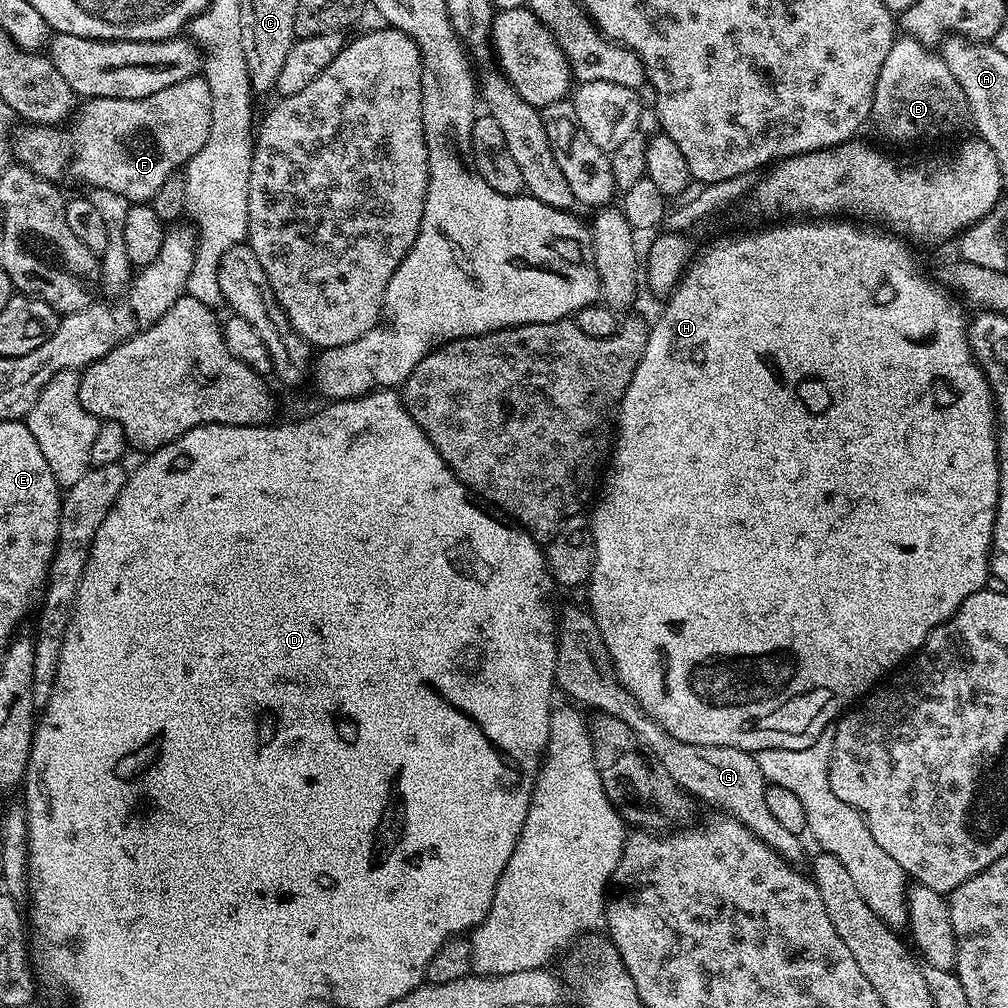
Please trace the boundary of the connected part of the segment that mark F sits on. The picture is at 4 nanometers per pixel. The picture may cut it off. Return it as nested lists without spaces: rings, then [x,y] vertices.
[[[197,74],[182,82],[174,82],[174,86],[166,86],[166,90],[158,90],[158,94],[150,94],[141,100],[85,99],[63,126],[21,123],[21,128],[17,127],[11,133],[10,152],[24,167],[47,180],[73,180],[76,184],[84,184],[85,189],[114,190],[114,194],[129,202],[150,202],[154,194],[158,194],[162,182],[177,175],[188,160],[194,158],[202,146],[206,146],[211,121],[210,86],[203,75]]]

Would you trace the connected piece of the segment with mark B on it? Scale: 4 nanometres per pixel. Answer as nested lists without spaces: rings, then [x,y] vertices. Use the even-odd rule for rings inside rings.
[[[901,35],[892,41],[890,54],[886,54],[886,62],[882,62],[882,70],[878,73],[878,86],[874,86],[870,117],[871,123],[876,123],[877,130],[886,139],[908,144],[911,140],[922,139],[923,136],[952,132],[963,120],[967,121],[969,116],[966,94],[962,94],[962,86],[958,86],[958,78],[950,74],[950,66],[946,66],[943,56],[933,51],[929,45],[918,43],[911,36]]]

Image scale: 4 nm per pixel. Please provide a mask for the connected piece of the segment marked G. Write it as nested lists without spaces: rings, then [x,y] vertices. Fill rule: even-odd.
[[[584,606],[571,607],[565,612],[563,609],[558,616],[556,688],[564,691],[569,701],[585,709],[593,708],[593,713],[605,712],[618,718],[618,722],[626,722],[626,726],[630,726],[630,730],[634,730],[634,734],[638,734],[638,738],[651,750],[654,758],[666,766],[670,778],[674,778],[674,782],[678,782],[689,796],[714,804],[718,807],[715,809],[742,822],[742,826],[749,828],[789,864],[799,865],[804,856],[801,837],[786,830],[770,814],[766,806],[766,781],[755,755],[730,746],[698,746],[674,738],[654,718],[647,716],[640,703],[622,686],[591,611]]]

